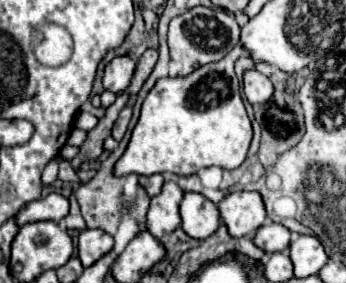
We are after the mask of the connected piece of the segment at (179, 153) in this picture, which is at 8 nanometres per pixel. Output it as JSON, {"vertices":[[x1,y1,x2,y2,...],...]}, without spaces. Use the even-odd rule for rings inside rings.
{"vertices":[[234,48,216,64,206,64,184,78,160,78,148,92,140,120,132,130,126,152,114,164,114,176,126,174,176,174,190,176,200,168,220,166,238,168,252,140,252,124,240,98,240,82,234,74,234,62,242,48]]}

